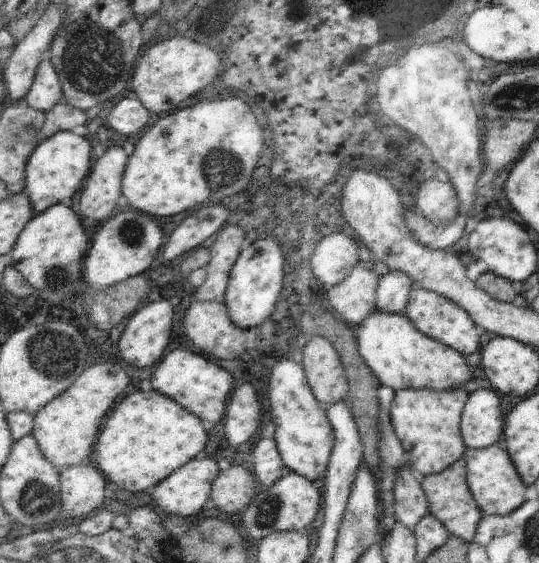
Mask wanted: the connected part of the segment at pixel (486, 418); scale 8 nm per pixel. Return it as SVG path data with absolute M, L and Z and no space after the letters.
M474 389L465 402L459 427L466 448L483 449L502 439L505 427L505 414L500 397L491 389Z

